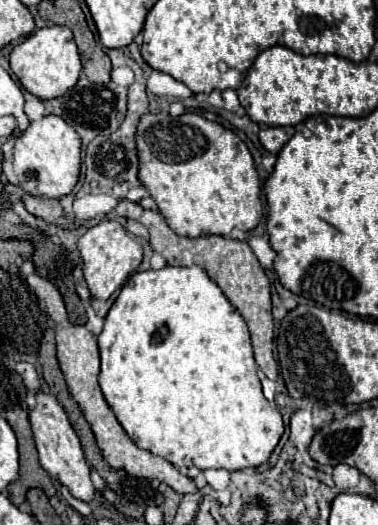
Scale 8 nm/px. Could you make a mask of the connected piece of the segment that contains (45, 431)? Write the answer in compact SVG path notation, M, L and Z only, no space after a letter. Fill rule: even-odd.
M36 393L36 409L30 411L30 423L32 423L32 431L34 431L34 439L36 439L36 449L40 455L40 465L54 475L62 485L66 485L70 489L70 493L80 499L80 501L94 501L96 499L96 489L90 481L90 467L86 463L84 451L80 447L80 439L76 435L76 431L72 429L66 411L62 409L62 405L56 401L54 395L50 393Z

